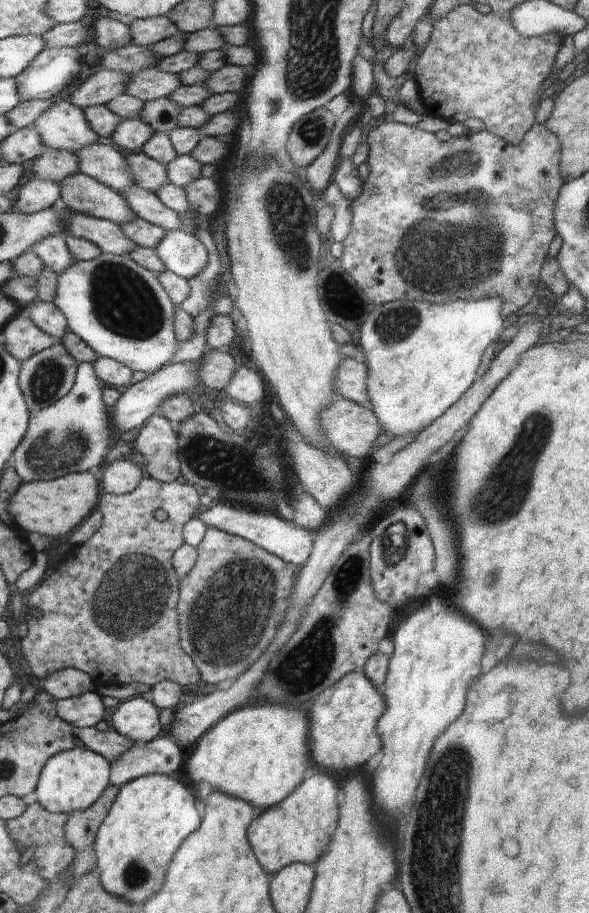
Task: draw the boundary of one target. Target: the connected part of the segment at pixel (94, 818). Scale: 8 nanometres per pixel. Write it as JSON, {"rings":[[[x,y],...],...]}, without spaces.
{"rings":[[[111,785],[84,810],[74,811],[65,824],[65,839],[76,851],[92,848],[98,827],[106,818],[120,787]]]}

